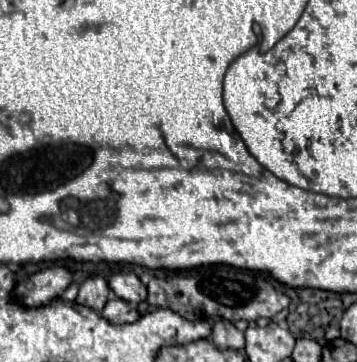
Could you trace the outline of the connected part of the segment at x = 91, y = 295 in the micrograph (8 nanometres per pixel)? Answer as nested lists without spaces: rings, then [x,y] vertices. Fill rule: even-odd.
[[[94,275],[94,277],[88,277],[80,285],[76,303],[92,307],[96,311],[102,311],[104,305],[106,305],[106,301],[108,301],[108,295],[110,295],[110,287],[108,287],[106,279],[100,277],[100,275]]]

